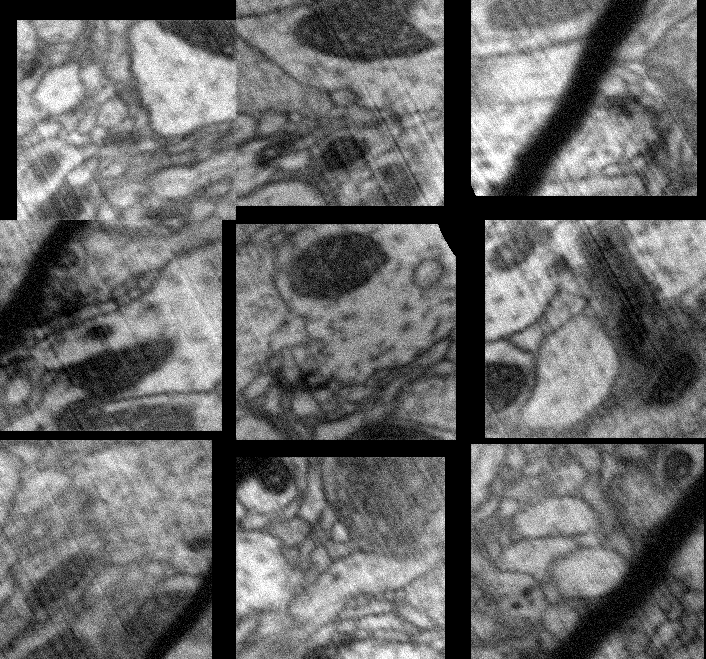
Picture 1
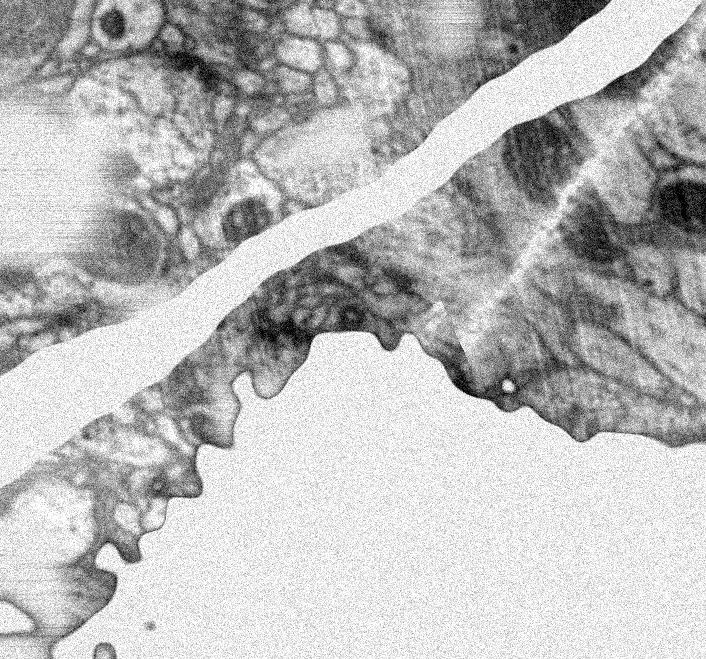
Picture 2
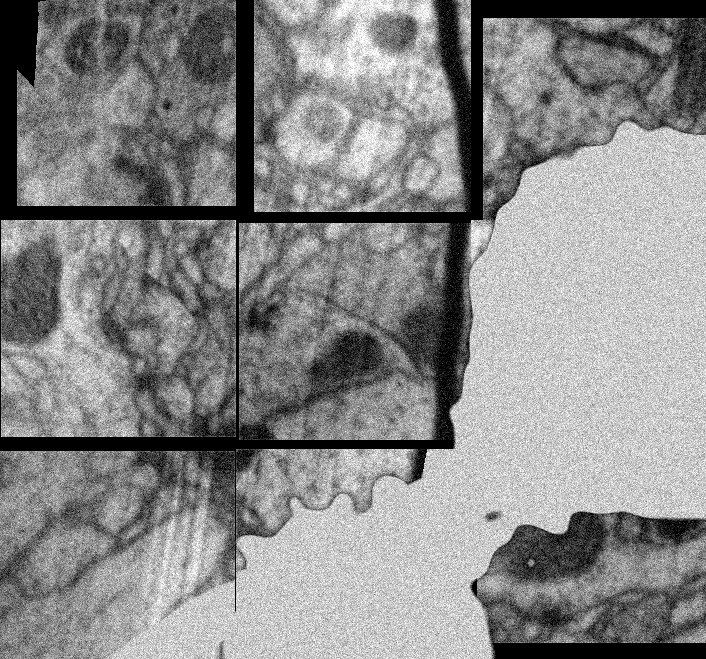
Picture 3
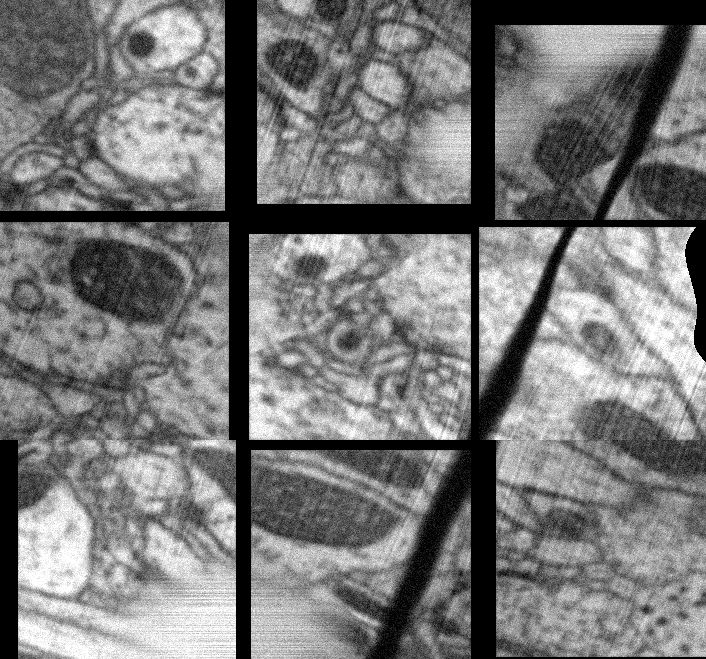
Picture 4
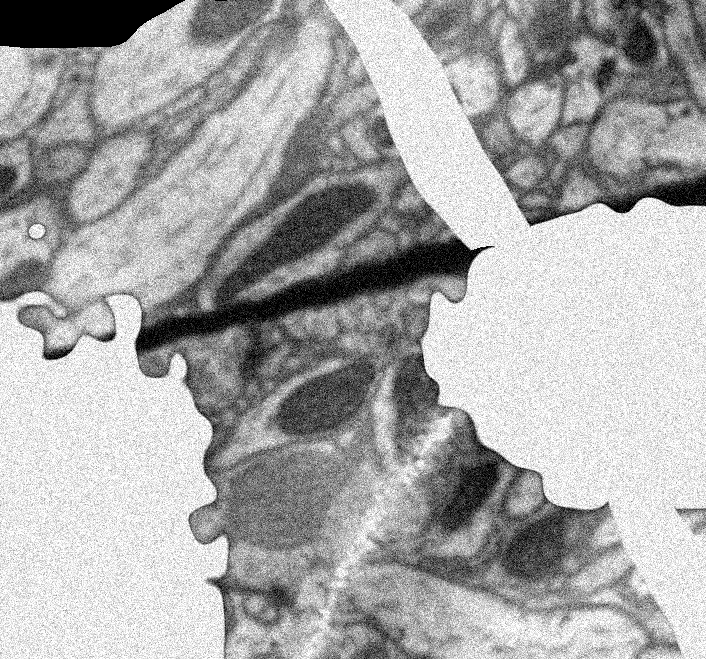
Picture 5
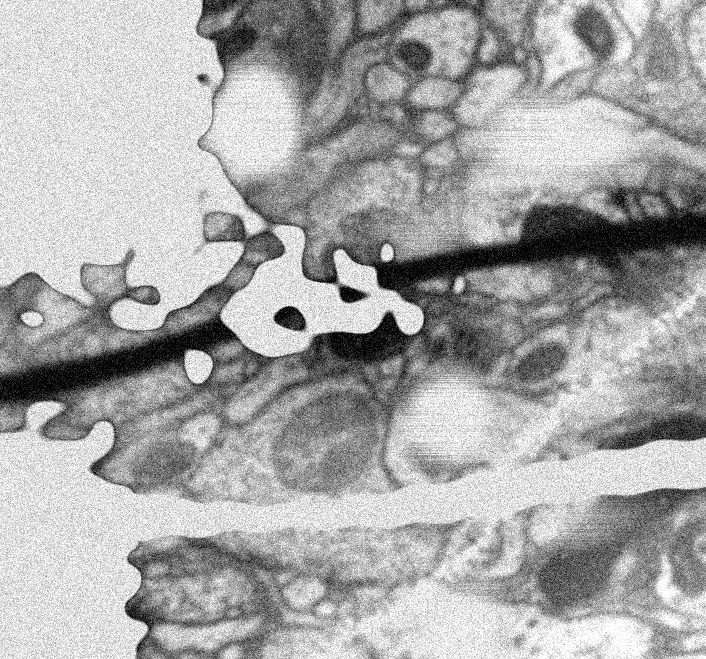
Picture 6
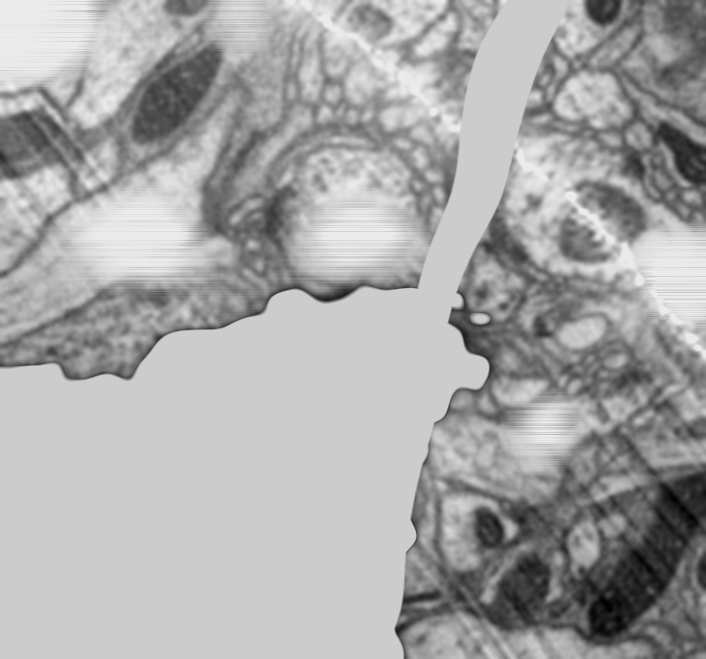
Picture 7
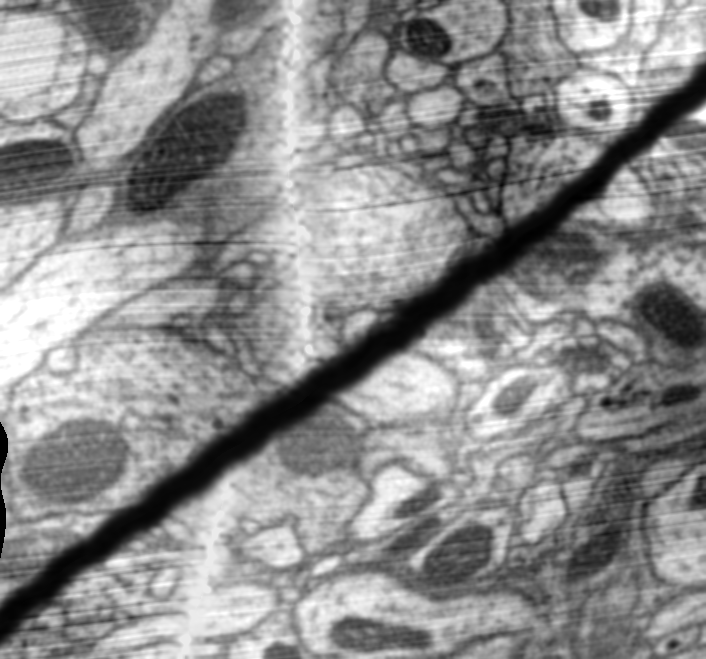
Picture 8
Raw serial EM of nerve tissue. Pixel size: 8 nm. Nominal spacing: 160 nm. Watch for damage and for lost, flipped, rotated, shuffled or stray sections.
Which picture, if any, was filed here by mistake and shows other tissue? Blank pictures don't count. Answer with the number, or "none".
3

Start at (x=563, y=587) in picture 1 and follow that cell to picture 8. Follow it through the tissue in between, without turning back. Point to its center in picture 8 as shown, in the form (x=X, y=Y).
(x=441, y=106)

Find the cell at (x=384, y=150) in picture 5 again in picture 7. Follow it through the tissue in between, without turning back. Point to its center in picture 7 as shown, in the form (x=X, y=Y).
(x=400, y=13)

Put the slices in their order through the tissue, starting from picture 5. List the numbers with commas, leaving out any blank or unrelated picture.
5, 6, 7, 8, 2, 4, 1

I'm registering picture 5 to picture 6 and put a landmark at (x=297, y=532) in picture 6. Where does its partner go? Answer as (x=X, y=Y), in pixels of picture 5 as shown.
(x=260, y=566)

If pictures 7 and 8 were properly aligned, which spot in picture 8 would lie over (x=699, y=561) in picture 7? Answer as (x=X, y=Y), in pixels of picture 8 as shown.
(x=659, y=523)

